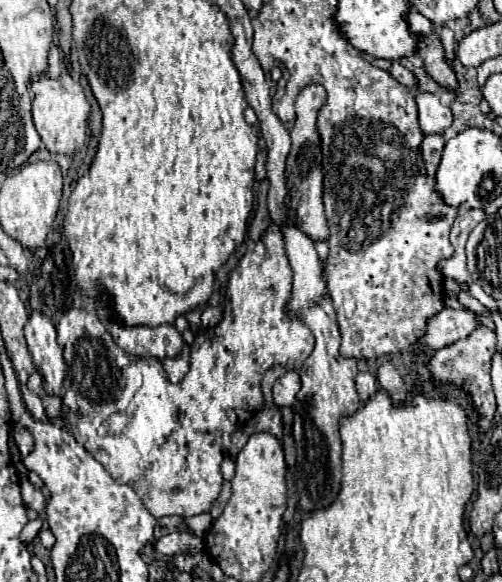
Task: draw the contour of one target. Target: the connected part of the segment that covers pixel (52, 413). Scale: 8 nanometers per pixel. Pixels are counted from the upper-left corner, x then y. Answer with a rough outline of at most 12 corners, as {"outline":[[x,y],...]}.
{"outline":[[56,395],[42,399],[50,419],[60,415],[62,399]]}

